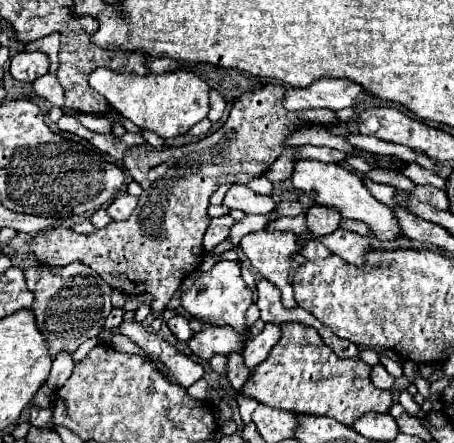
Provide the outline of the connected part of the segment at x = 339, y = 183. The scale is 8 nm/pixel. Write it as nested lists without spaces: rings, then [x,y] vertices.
[[[297,161],[295,163],[295,169],[293,169],[293,175],[291,175],[291,181],[297,189],[305,191],[315,203],[319,205],[327,205],[327,207],[333,207],[337,209],[343,217],[347,219],[357,219],[357,221],[363,221],[369,231],[379,239],[379,241],[393,241],[393,239],[399,239],[403,233],[401,233],[401,227],[399,227],[399,221],[393,213],[393,209],[389,209],[387,205],[381,205],[371,193],[369,189],[365,189],[361,177],[357,177],[355,173],[347,171],[345,167],[337,165],[337,163],[321,163],[321,161]]]

